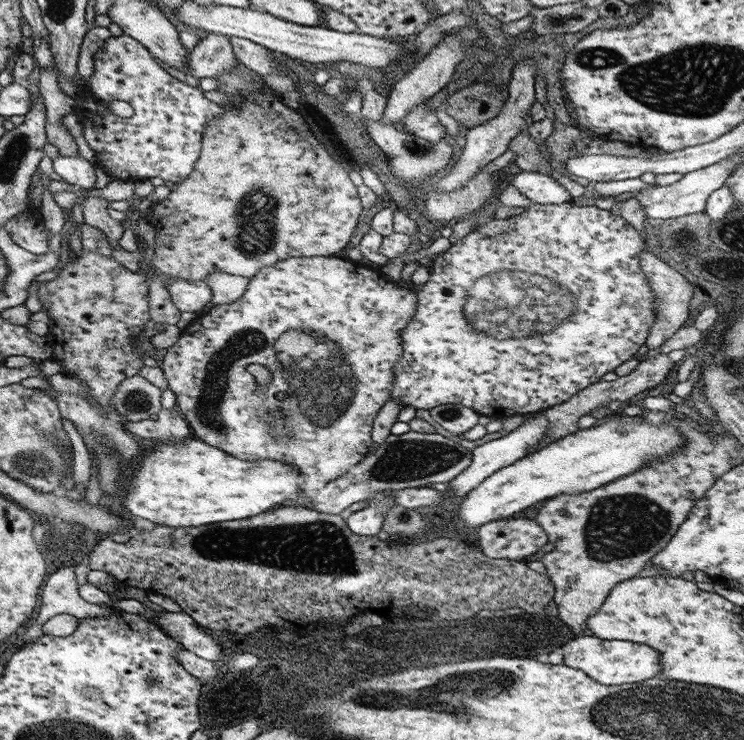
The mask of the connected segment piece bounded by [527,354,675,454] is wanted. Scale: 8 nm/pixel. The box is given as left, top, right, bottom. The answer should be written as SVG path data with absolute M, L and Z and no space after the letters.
M658 354L658 356L648 357L648 359L642 359L637 367L630 372L628 375L618 377L614 381L600 381L590 386L576 392L572 396L571 400L564 402L563 404L558 404L556 407L551 407L546 409L543 414L548 420L548 429L546 429L546 435L542 437L542 440L538 441L538 446L532 445L528 449L527 454L532 454L534 450L540 450L548 444L552 444L554 440L560 440L568 434L578 432L581 428L579 426L579 421L584 416L589 416L593 410L598 408L608 407L612 400L618 400L620 402L629 401L636 394L644 392L644 390L649 390L655 386L660 386L660 383L666 376L668 372L674 368L674 360L670 359L666 354Z

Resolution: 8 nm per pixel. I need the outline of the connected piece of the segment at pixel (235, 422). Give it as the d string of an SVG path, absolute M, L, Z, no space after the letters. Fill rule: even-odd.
M302 256L300 258L288 258L286 260L280 260L276 264L272 264L270 267L262 268L254 277L250 278L250 283L248 284L248 289L246 290L244 297L241 297L240 301L230 305L216 305L213 308L208 310L208 313L204 316L196 318L192 324L188 325L187 329L182 331L182 335L176 344L173 347L166 350L167 354L162 360L161 369L163 370L165 377L168 380L168 386L170 390L175 394L176 408L183 415L184 420L187 421L189 427L191 428L192 436L203 440L205 443L211 444L232 456L236 456L238 460L276 460L278 462L286 462L286 464L291 465L292 467L298 467L302 473L300 473L300 488L302 488L301 493L312 497L315 492L320 490L323 486L326 486L328 482L332 482L333 479L340 478L344 476L350 468L353 468L354 465L358 464L361 460L364 460L366 456L369 456L371 450L373 449L374 442L371 439L371 432L373 427L374 419L378 415L378 412L386 405L386 402L389 402L392 394L392 385L396 381L396 376L394 376L394 365L396 361L400 360L400 355L403 352L402 340L400 339L400 332L403 330L408 321L412 319L411 317L415 312L415 305L417 302L416 299L417 289L404 289L397 282L393 282L392 278L388 277L383 271L378 271L373 269L366 264L360 262L354 262L351 259L344 259L337 256L312 256L306 257ZM248 365L262 365L268 368L268 371L272 371L272 380L269 385L266 387L259 388L255 384L254 375L246 371L246 366Z

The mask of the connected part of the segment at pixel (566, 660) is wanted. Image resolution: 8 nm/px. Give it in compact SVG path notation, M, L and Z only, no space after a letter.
M583 633L566 643L562 649L563 663L588 674L592 680L608 686L632 684L660 676L660 652L648 644L638 644L628 640L602 640L598 636Z

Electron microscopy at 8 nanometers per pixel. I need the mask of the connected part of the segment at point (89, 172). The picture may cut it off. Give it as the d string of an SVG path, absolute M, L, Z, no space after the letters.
M60 155L56 156L52 162L54 172L62 178L62 181L68 182L82 189L92 189L96 183L96 174L93 165L78 155Z

